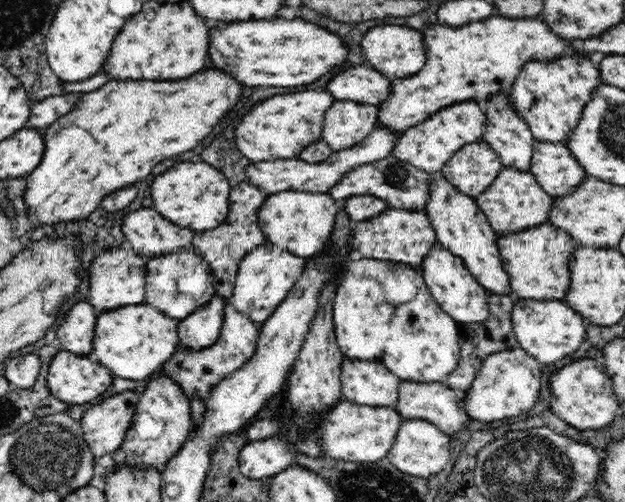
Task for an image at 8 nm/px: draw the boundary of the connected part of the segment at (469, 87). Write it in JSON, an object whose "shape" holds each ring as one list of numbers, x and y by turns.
{"shape":[[493,16,461,28,435,24,429,30,422,29,422,42,427,46,425,64,413,76,392,81,389,96,378,105,376,126,389,131,394,137,400,137,403,131,429,118,441,108,459,101,482,104,491,93,509,91,503,88,511,88,517,72,520,72,529,56,537,56,536,60,550,60,573,52,588,56,577,43,563,40,561,36,553,34,541,18,535,18,509,20]]}

